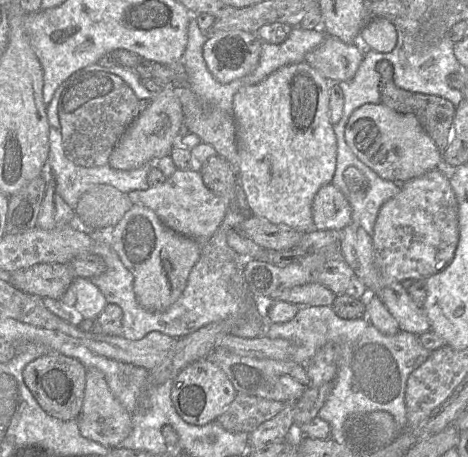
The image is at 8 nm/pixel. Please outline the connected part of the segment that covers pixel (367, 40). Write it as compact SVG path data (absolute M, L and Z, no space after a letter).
M373 16L362 28L359 42L376 52L391 52L397 42L396 27L385 17Z

